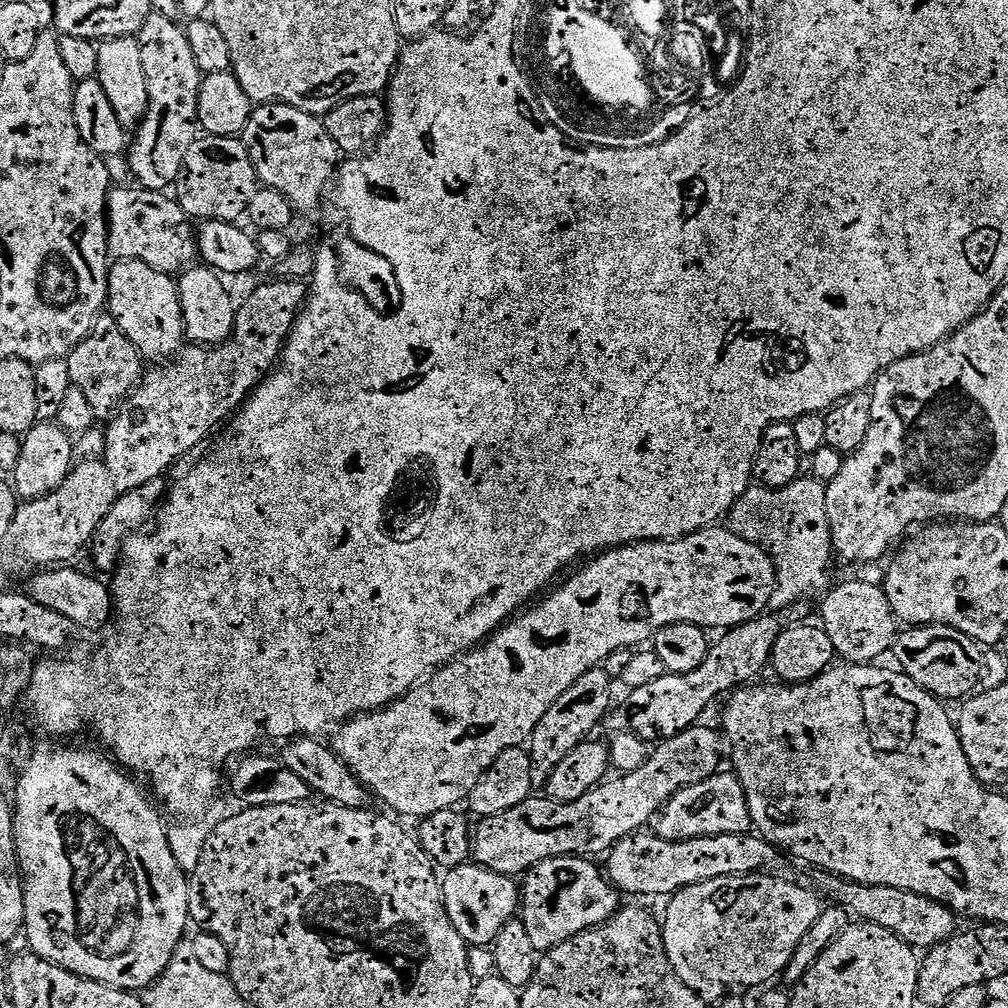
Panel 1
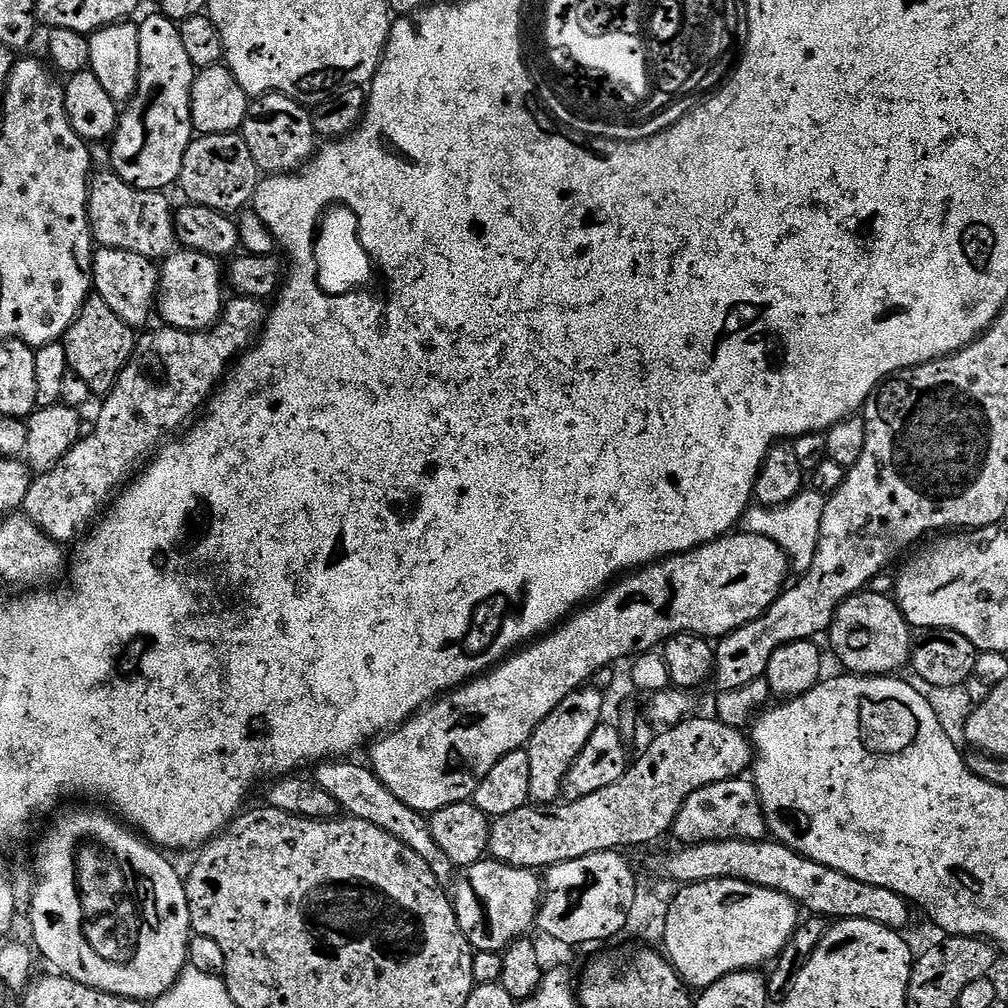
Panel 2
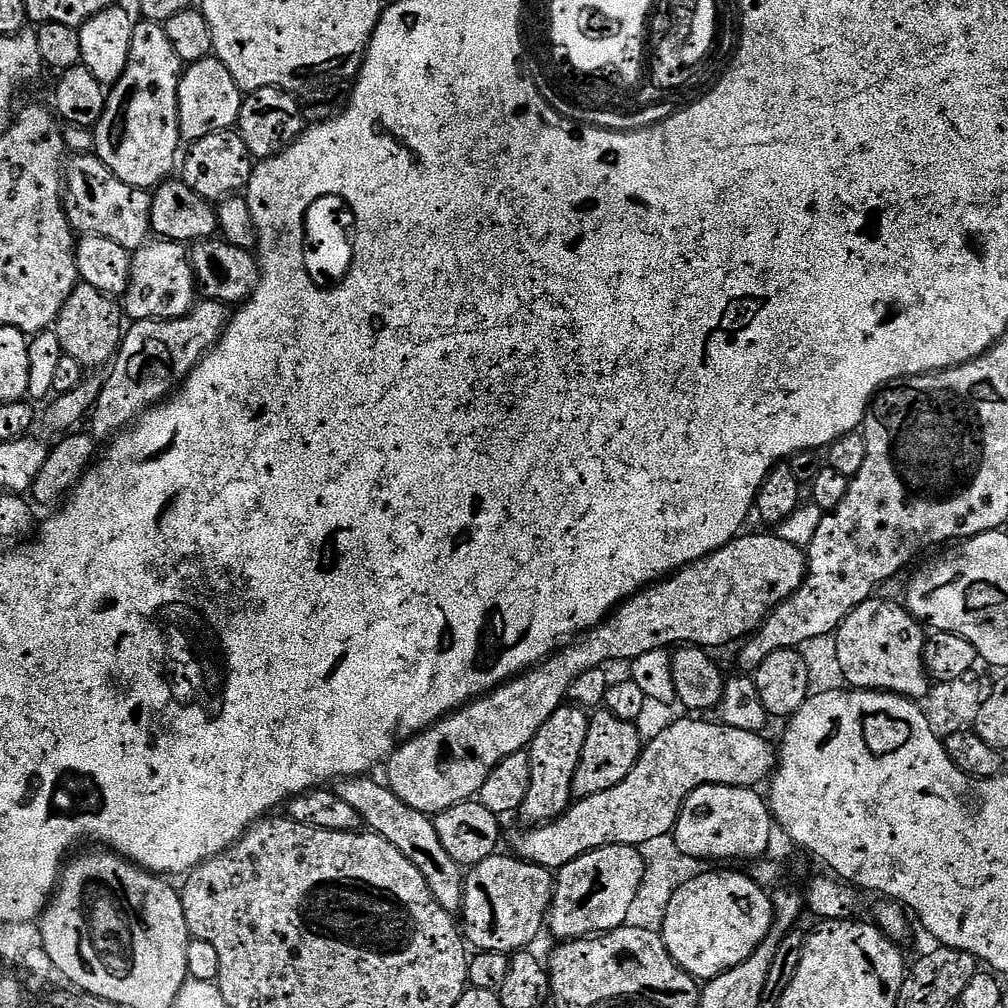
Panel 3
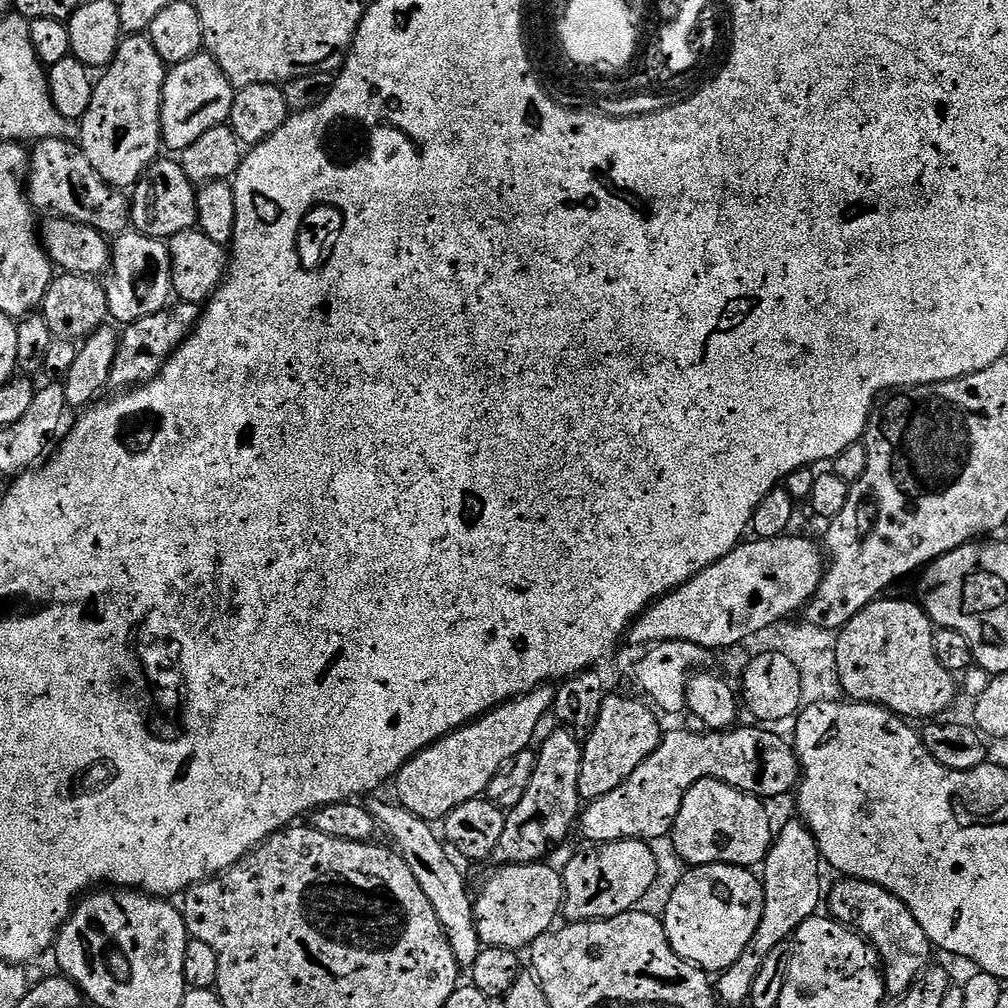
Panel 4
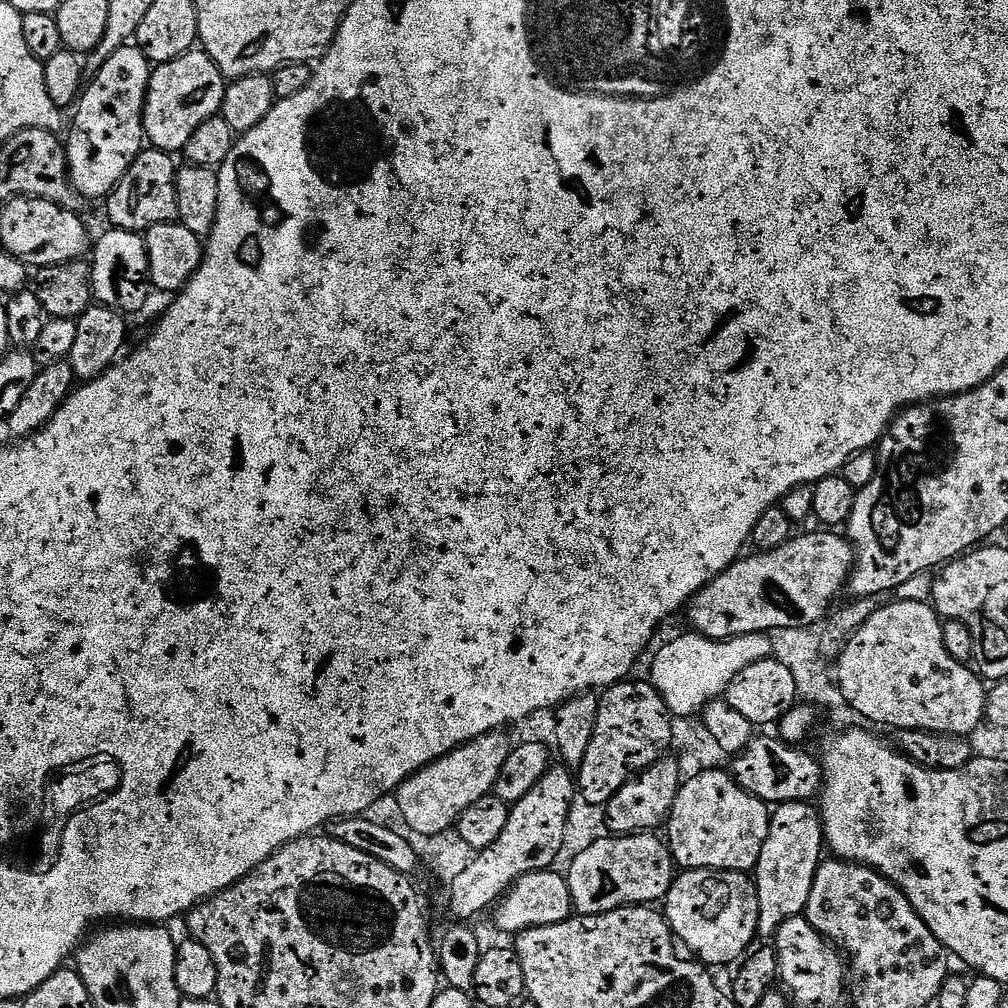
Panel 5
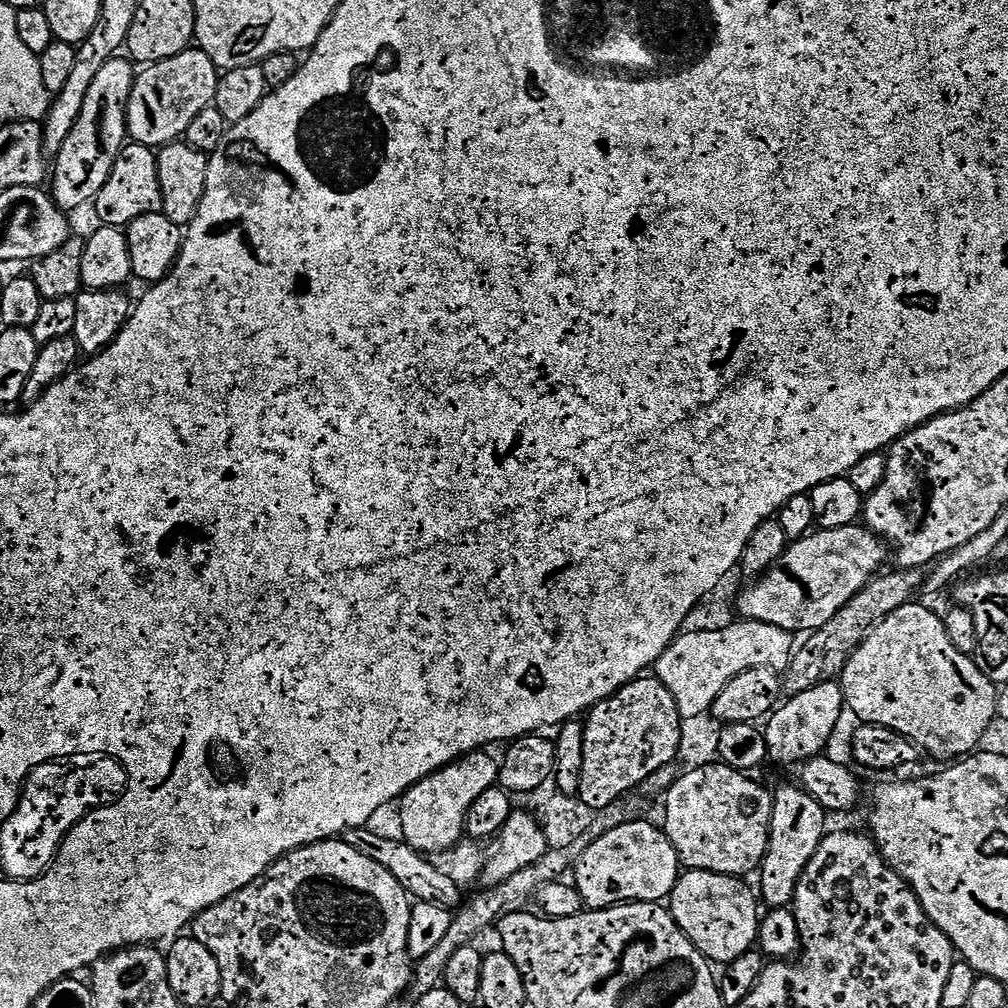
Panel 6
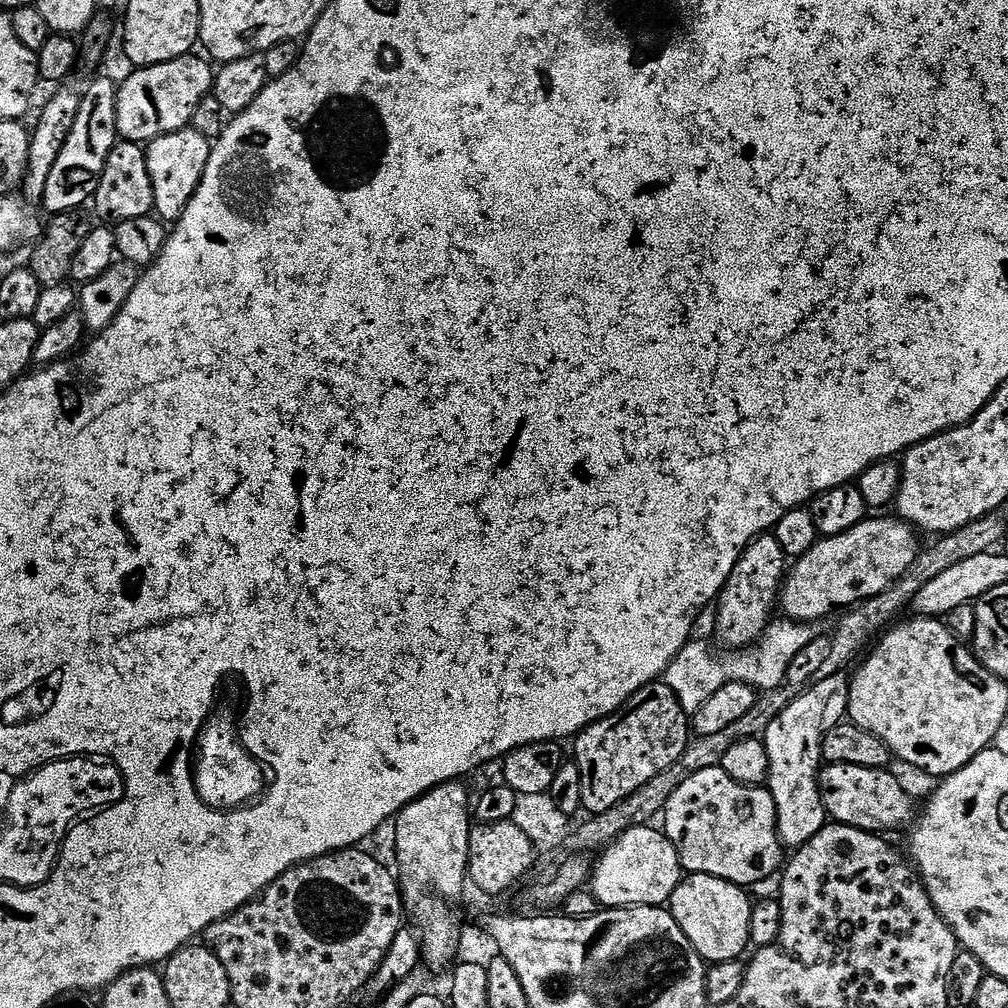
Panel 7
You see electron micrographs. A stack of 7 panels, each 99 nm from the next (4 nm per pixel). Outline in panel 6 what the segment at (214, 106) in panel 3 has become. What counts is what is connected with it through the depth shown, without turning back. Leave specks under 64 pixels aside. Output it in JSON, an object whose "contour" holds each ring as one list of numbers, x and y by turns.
{"contour":[[189,46,180,51,176,56,171,56,165,60,159,60,157,64,148,64,145,67,145,72,142,71,137,75,132,93,128,99,128,136,137,144,145,144,147,148,156,150,161,146,179,141,181,137,187,133,190,122,194,122,194,118,198,118,198,114,202,114,202,110,213,107,216,99,216,91,218,90,218,82,220,81,221,73,218,71,216,64,204,52,200,51,199,47]]}

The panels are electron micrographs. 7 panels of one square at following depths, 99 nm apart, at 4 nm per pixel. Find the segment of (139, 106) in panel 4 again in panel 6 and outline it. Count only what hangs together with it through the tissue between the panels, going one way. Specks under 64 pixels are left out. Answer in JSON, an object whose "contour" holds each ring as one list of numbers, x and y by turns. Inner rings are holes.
{"contour":[[120,59,107,60,102,70,95,75,94,82,91,83,90,90,86,93,82,112,78,115,74,128,70,130,64,148,54,157,54,168,60,172,64,172,64,160,68,160,68,172,72,172,72,164,80,164,80,172,96,172,96,176,80,176,80,180,68,180,68,184,59,184,52,180,50,195,53,200,60,196,60,201,56,203,59,208,64,204,76,204,83,209,84,205,80,200,85,204,95,201,106,182,104,176,100,176,100,172,110,172,110,169,88,168,88,164,104,164,104,160,116,160,120,151,117,148,108,148,112,156,104,156,104,148,100,148,100,144,104,144,104,140,121,140,120,132,128,136,128,99,137,73,132,72,130,61],[72,196,76,196,76,200,72,200]]}

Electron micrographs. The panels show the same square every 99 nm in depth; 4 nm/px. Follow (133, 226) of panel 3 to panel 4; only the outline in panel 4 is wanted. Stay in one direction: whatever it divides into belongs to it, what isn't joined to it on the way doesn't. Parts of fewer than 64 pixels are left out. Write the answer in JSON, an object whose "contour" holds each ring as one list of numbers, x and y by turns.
{"contour":[[48,134,31,145,26,195,33,209,48,212,44,214,64,216,67,220,77,220,109,238,119,236,130,224,129,197,121,189,108,184,98,170,90,166,79,143,72,141,71,144,60,136]]}

